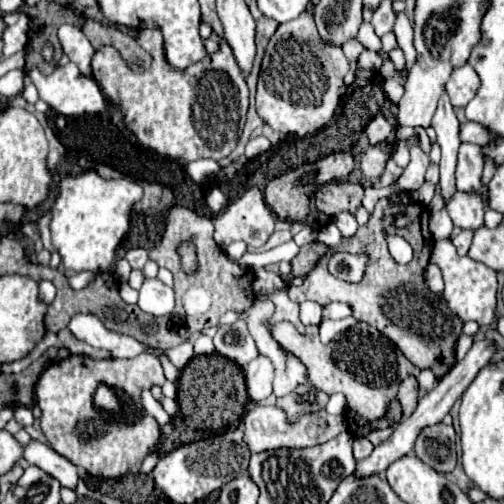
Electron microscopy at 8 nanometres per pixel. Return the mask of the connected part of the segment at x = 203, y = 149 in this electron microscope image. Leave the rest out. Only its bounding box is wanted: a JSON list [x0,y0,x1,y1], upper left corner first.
[92,30,248,160]

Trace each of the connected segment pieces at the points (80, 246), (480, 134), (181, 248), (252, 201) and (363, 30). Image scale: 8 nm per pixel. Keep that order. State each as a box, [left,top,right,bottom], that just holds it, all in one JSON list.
[[52,170,142,272],[460,122,492,146],[176,242,199,274],[212,186,274,248],[356,22,382,50]]

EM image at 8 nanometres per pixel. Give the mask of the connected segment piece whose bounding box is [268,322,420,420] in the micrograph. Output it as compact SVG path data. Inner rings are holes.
M290 322L268 324L268 330L286 352L292 352L292 356L296 356L304 364L312 386L324 390L326 394L342 392L348 400L348 408L366 420L376 420L384 416L390 400L396 396L398 384L406 376L420 374L420 368L416 368L400 352L400 348L392 344L392 340L388 340L386 336L382 336L382 332L364 322L358 322L354 328L338 334L334 338L336 342L328 346L320 342L318 326L310 326L310 336L302 336Z

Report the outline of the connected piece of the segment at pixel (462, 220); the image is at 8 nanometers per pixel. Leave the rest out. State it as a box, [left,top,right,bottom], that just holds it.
[446,192,484,230]

